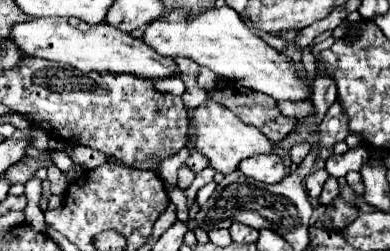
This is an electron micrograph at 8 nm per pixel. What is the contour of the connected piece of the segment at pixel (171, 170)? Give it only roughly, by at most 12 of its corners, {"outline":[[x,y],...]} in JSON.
{"outline":[[186,147],[161,165],[161,176],[177,185],[177,172],[189,158]]}

